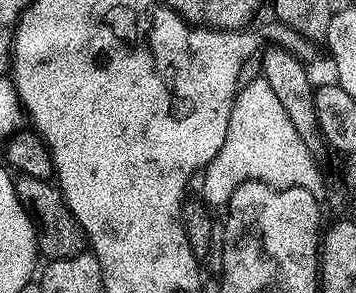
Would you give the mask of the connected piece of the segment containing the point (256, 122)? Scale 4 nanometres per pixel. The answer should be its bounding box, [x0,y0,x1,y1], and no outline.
[200,75,325,209]

